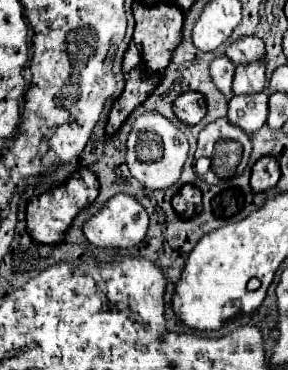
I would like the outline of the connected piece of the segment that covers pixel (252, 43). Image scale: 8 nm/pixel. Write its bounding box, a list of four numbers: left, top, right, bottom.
[225,36,265,64]

